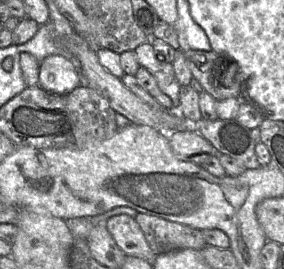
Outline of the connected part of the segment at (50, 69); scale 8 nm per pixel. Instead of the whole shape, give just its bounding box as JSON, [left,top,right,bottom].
[38,55,81,94]

